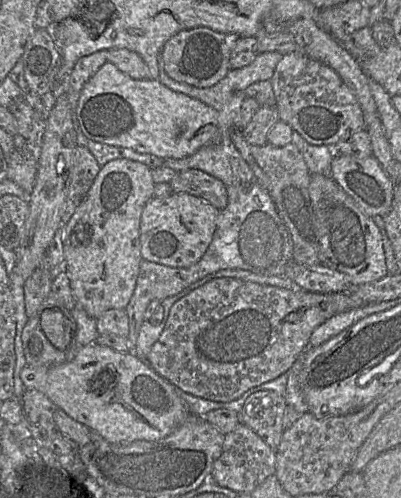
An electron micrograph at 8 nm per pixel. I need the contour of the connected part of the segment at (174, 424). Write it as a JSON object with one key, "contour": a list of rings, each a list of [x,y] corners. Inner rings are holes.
{"contour":[[[90,343],[81,347],[74,359],[54,366],[24,366],[20,373],[25,389],[36,389],[45,394],[57,408],[72,419],[99,433],[112,444],[137,440],[158,441],[170,435],[190,415],[174,385],[155,372],[146,361],[132,351],[118,352],[109,347]]]}

